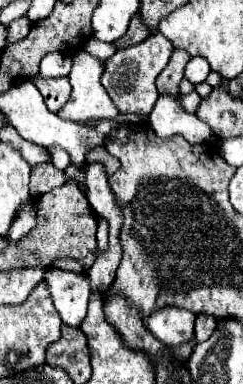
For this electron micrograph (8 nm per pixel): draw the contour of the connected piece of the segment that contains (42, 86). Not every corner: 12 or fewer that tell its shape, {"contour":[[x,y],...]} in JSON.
{"contour":[[69,77],[31,79],[49,111],[59,111],[71,95]]}

